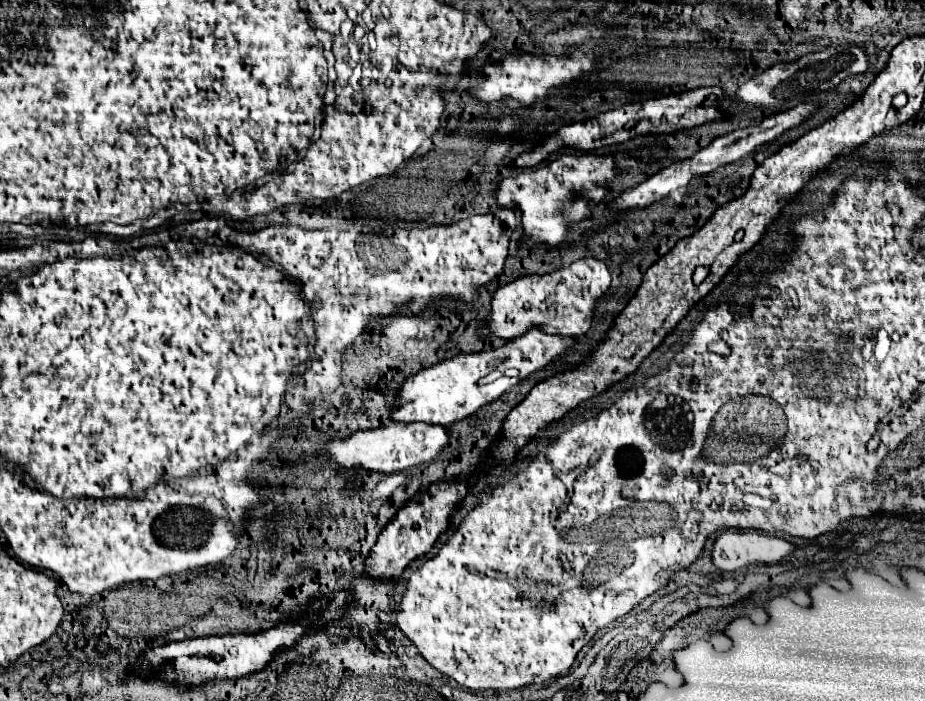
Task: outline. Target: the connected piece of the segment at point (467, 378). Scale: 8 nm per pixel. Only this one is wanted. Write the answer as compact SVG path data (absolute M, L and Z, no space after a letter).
M531 328L497 350L457 354L455 358L443 360L411 376L395 400L391 418L397 422L429 422L449 426L471 416L477 408L497 400L529 374L543 370L553 358L567 354L575 344L577 338L573 336L547 334L543 328Z

